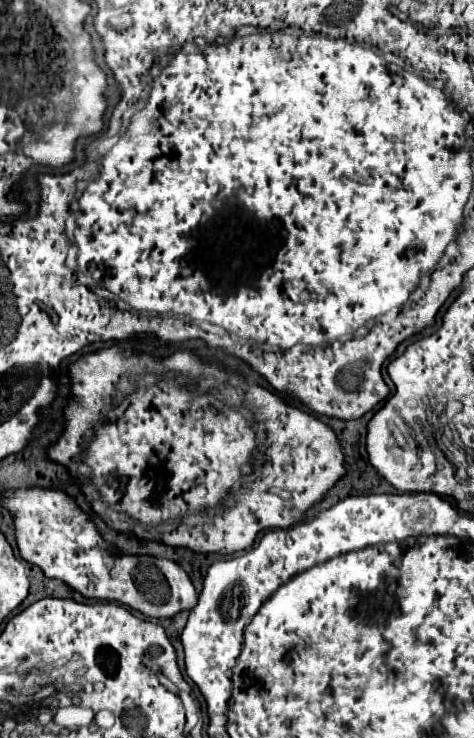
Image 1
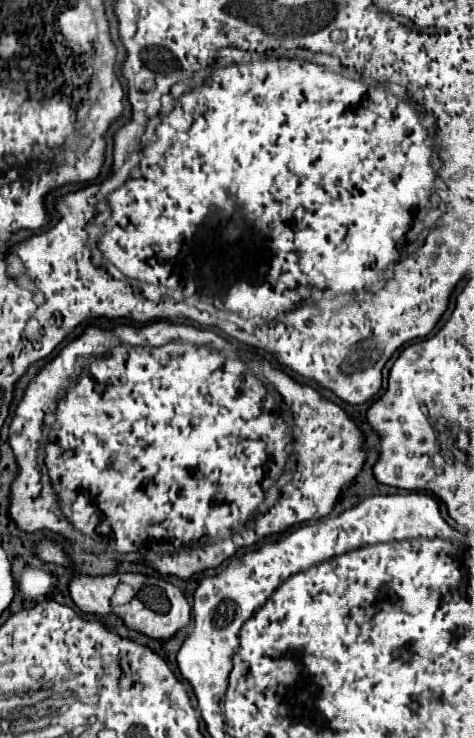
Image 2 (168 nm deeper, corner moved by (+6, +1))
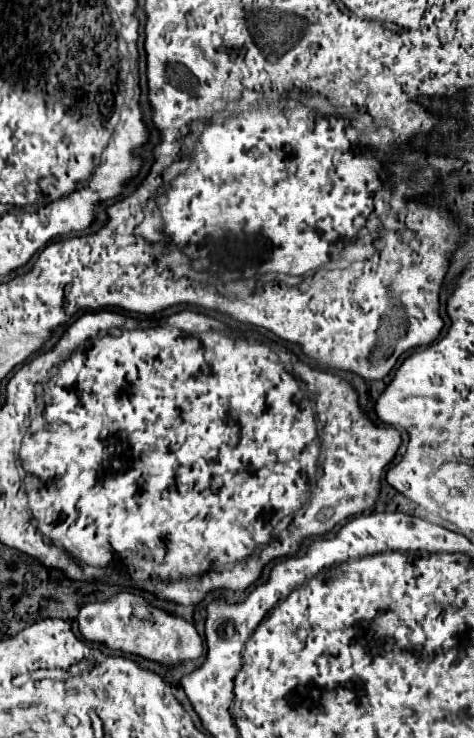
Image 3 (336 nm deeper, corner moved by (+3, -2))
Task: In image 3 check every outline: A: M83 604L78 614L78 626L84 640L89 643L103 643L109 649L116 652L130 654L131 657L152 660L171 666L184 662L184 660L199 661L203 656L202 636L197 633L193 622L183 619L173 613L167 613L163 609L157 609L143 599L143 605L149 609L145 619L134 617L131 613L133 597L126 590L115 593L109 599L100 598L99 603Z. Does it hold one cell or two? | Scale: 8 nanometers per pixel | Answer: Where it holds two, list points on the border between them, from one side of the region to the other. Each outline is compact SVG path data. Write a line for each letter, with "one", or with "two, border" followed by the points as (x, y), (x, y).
A: one

